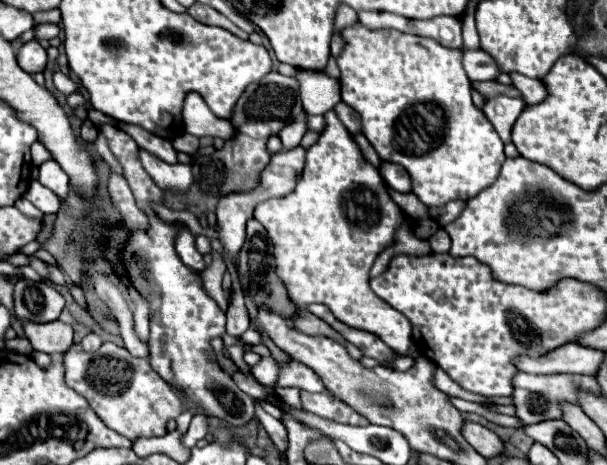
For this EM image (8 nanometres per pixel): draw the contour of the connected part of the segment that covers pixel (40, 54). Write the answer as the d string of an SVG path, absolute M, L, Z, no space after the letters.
M26 42L22 44L22 48L18 50L18 66L24 70L24 72L42 72L46 62L48 62L48 56L46 56L46 50L36 42Z

